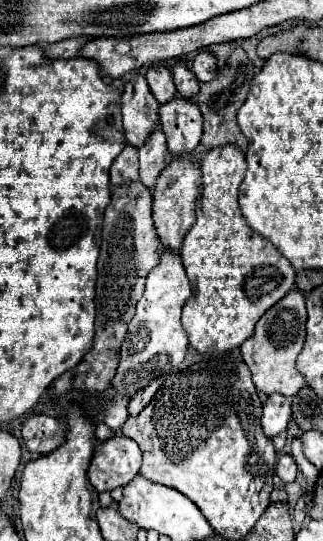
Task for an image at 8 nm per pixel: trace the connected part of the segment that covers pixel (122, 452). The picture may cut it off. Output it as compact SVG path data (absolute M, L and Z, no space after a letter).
M117 433L107 443L99 443L89 465L89 483L97 491L113 491L135 479L141 467L141 451L135 441Z

